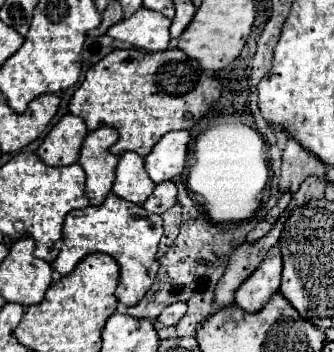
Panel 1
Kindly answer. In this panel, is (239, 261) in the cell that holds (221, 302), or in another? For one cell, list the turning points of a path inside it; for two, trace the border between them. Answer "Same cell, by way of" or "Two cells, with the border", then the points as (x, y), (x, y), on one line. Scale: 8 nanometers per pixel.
Same cell, by way of (230, 282)

